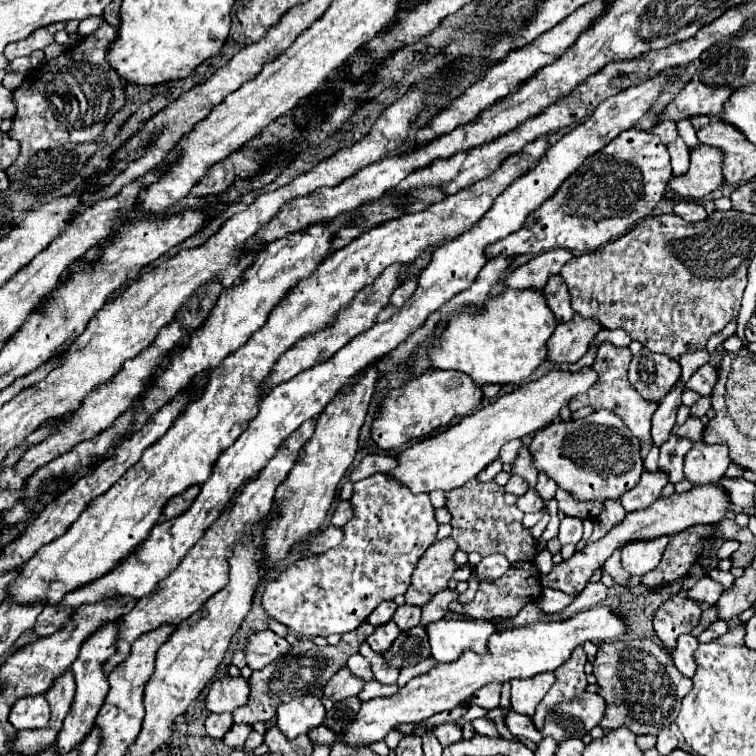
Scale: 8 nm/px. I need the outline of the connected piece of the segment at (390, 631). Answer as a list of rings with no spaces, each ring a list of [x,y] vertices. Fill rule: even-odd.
[[[390,620],[390,622],[378,626],[378,628],[376,628],[368,638],[366,638],[366,642],[370,644],[372,650],[376,650],[378,654],[382,654],[382,652],[386,652],[386,650],[390,648],[390,644],[394,642],[394,638],[396,638],[398,634],[400,634],[398,628],[396,628],[394,622]]]

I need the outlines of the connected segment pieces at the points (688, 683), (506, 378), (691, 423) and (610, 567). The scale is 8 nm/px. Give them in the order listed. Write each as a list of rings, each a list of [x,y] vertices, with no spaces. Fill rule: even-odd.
[[[640,638],[600,644],[594,660],[594,676],[600,684],[600,696],[606,700],[606,716],[600,722],[604,730],[626,726],[634,734],[656,736],[676,720],[682,698],[692,690],[692,680],[678,674],[670,652],[652,640]]]
[[[506,290],[478,312],[452,316],[448,328],[430,346],[430,360],[434,368],[464,372],[478,384],[520,384],[546,362],[546,342],[556,326],[558,320],[546,306],[542,290]]]
[[[688,418],[686,424],[680,428],[674,428],[672,434],[680,434],[680,436],[690,438],[692,442],[698,442],[698,440],[702,440],[702,430],[704,430],[704,424],[698,418]]]
[[[616,550],[606,562],[604,562],[604,570],[620,584],[620,586],[626,586],[626,580],[630,574],[626,574],[626,570],[622,570],[622,564],[620,564],[620,550]]]

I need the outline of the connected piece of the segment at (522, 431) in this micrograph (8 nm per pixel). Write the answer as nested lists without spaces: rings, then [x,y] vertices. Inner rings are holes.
[[[586,366],[578,372],[550,370],[536,382],[528,382],[510,394],[500,396],[496,402],[464,416],[448,430],[412,444],[398,456],[398,468],[390,470],[388,474],[404,482],[414,494],[432,490],[448,492],[452,488],[460,488],[468,480],[476,478],[476,474],[484,470],[490,462],[498,460],[498,452],[506,442],[514,438],[524,438],[542,430],[544,426],[550,426],[560,416],[560,410],[568,406],[574,396],[588,392],[596,382],[598,372],[592,366]]]

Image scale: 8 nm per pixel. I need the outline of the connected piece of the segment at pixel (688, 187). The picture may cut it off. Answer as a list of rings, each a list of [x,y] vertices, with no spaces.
[[[696,146],[690,154],[690,170],[670,180],[670,188],[682,198],[704,198],[710,192],[722,188],[722,150],[712,146]]]

